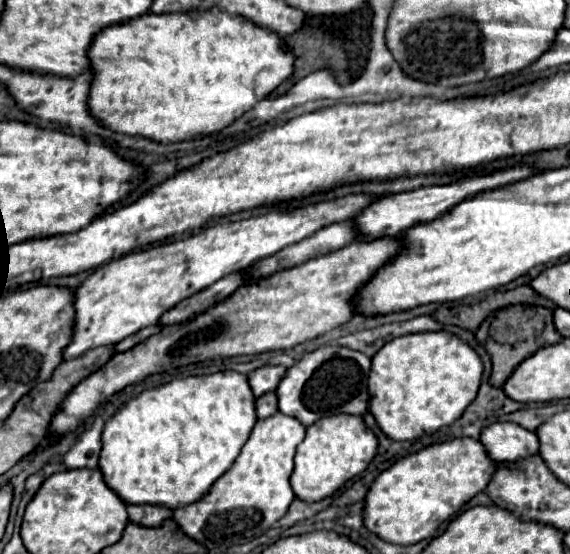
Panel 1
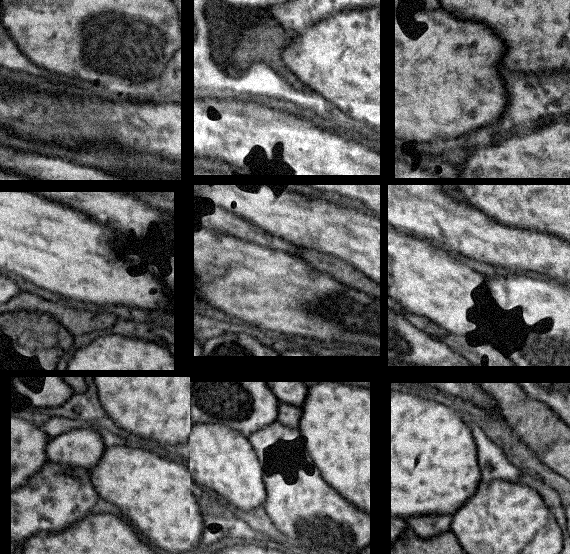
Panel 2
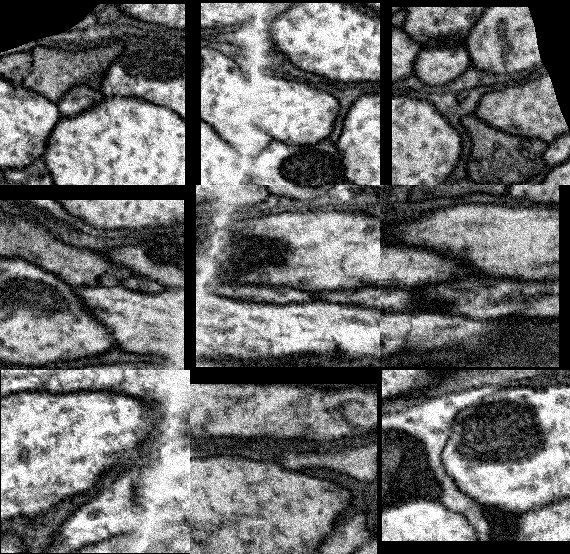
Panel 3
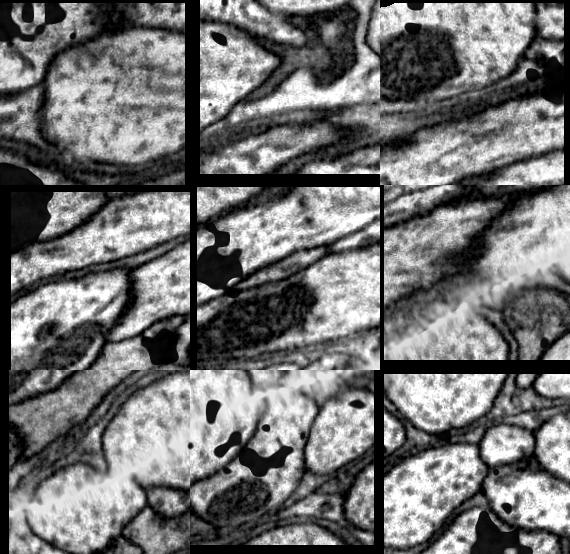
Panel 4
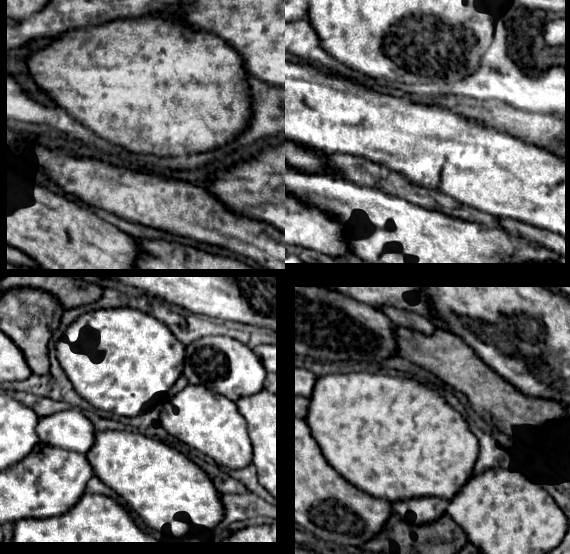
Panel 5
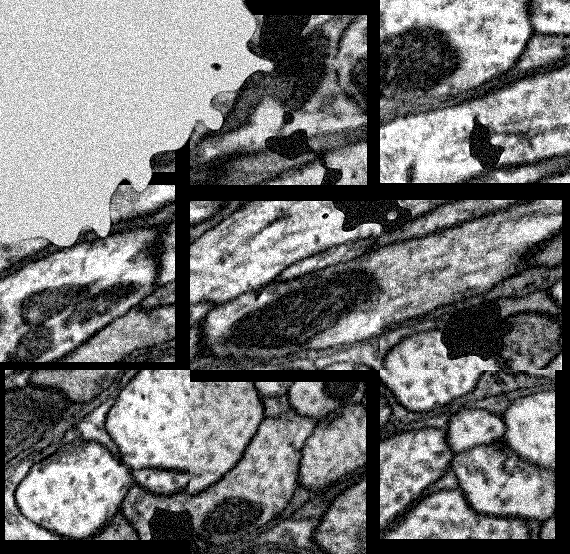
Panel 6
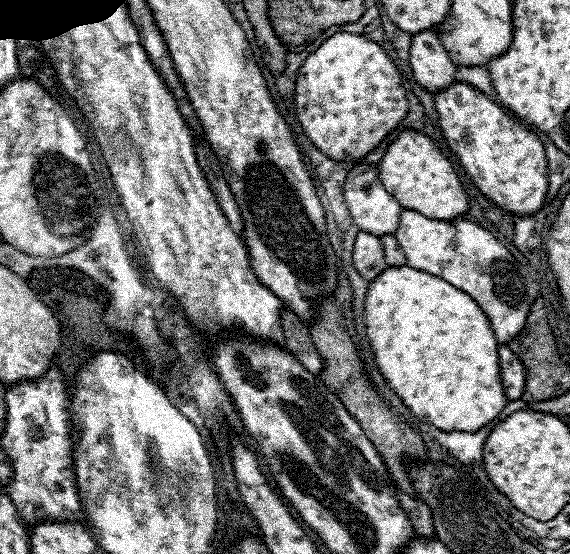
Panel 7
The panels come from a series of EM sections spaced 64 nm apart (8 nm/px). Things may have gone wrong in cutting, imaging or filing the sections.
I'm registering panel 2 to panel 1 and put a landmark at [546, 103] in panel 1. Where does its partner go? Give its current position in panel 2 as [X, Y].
[14, 98]

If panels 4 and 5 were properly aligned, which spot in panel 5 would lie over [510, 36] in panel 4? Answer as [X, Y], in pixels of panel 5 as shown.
[325, 18]

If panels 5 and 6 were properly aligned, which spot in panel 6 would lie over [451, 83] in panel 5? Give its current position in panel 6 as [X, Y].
[397, 95]

